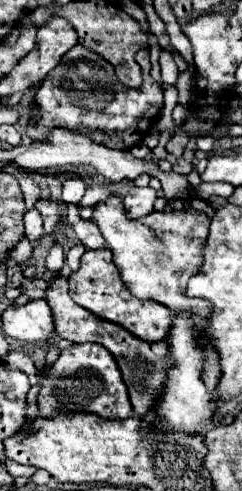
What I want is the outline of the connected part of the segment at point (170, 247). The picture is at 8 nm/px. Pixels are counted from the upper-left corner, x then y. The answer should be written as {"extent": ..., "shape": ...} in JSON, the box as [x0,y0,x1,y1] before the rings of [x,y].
{"extent":[91,194,215,326],"shape":[[[111,194],[105,202],[93,206],[91,222],[97,224],[105,242],[113,252],[113,262],[127,284],[127,288],[137,298],[149,298],[165,304],[173,312],[189,310],[195,314],[195,324],[199,326],[211,312],[211,304],[201,298],[187,298],[185,288],[191,276],[201,268],[203,256],[201,246],[209,236],[209,224],[215,210],[201,198],[181,198],[171,200],[165,210],[151,212],[139,220],[131,220],[123,208],[123,198]]]}

